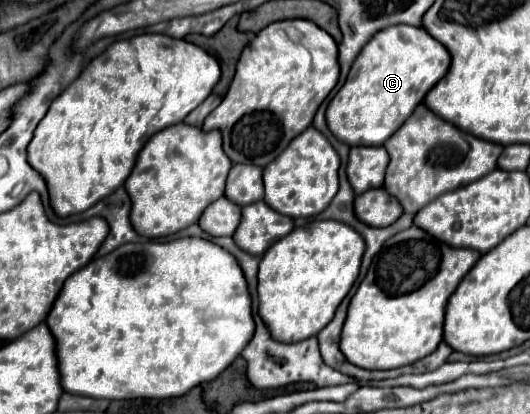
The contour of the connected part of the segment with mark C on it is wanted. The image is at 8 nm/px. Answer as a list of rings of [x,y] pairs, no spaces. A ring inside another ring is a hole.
[[[396,25],[378,31],[362,47],[348,73],[346,83],[328,103],[328,129],[338,141],[350,147],[384,145],[384,141],[396,133],[396,129],[422,103],[426,91],[430,91],[446,75],[448,67],[450,53],[422,27]]]

